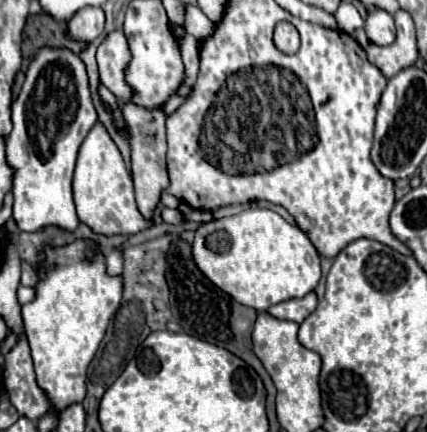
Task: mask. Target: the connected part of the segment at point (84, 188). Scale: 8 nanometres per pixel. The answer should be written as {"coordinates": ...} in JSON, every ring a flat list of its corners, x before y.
{"coordinates":[[99,122,91,128,91,132,79,148,73,176,73,200,79,220,87,224,95,234,131,236,149,228,147,220,143,220,143,216,137,210,133,196,133,180,125,168,121,152]]}

